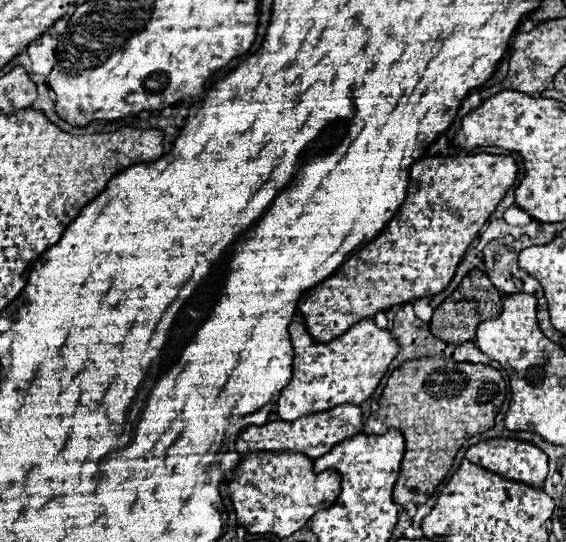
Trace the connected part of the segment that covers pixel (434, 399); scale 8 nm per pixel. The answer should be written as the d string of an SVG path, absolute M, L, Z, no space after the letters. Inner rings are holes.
M421 358L411 360L399 366L391 376L389 382L379 398L379 410L367 418L365 422L365 434L383 434L389 428L397 428L405 436L405 456L401 462L401 472L395 482L393 500L401 506L405 504L425 504L441 480L447 476L447 472L453 466L457 450L463 446L465 438L471 438L475 434L487 432L495 424L495 416L505 400L505 380L499 370L483 364L471 364L471 362L451 362L443 358Z

